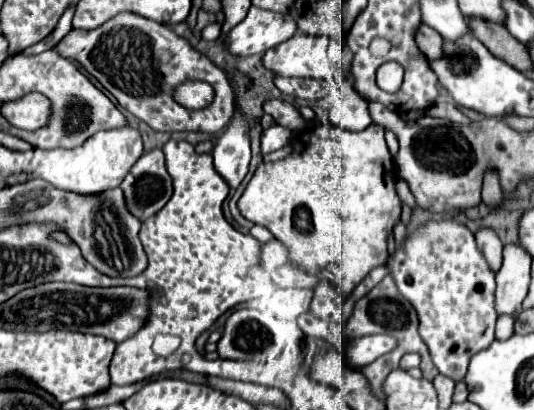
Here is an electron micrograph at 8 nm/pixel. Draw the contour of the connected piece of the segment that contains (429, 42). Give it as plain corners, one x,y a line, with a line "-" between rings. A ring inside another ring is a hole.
422,24
420,32
416,32
416,44
428,60
440,60
444,56
444,38
426,24

